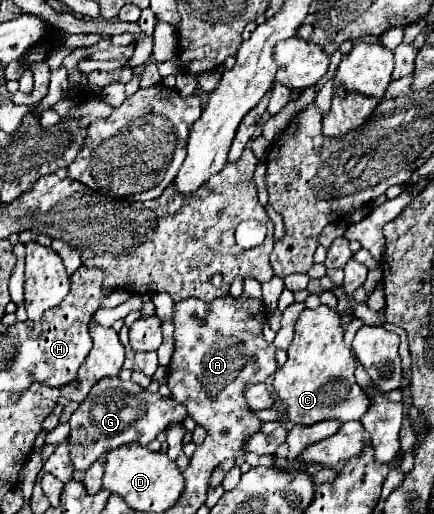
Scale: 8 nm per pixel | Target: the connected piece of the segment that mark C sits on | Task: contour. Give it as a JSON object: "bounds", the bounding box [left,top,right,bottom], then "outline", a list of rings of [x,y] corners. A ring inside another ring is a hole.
{"bounds":[273,306,371,426],"outline":[[[327,306],[317,310],[305,308],[295,324],[295,336],[289,346],[289,360],[273,376],[277,406],[293,424],[311,426],[323,420],[359,420],[371,400],[355,382],[355,362],[351,350],[343,342],[339,314]]]}

